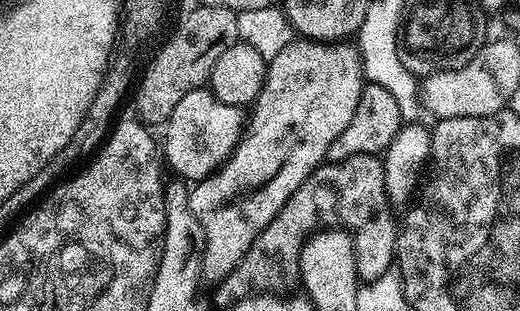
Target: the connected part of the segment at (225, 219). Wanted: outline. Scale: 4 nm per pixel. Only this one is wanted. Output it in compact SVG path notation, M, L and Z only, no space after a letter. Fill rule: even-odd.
M292 39L278 56L268 61L268 73L255 104L250 108L244 135L241 136L231 156L219 169L199 181L189 191L188 205L198 218L198 226L204 235L204 255L200 257L200 275L212 286L224 281L242 262L246 250L254 246L254 238L270 226L274 214L306 182L312 171L325 163L330 146L354 118L358 98L365 86L364 67L360 65L360 53L352 42L321 42L319 40Z

